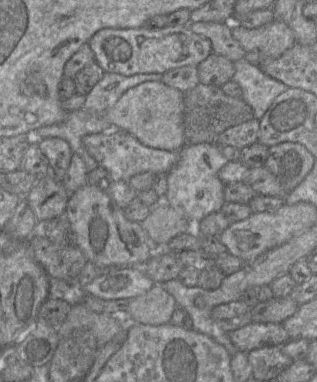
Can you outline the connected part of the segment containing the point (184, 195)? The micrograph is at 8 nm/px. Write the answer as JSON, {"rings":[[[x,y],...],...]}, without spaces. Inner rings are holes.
{"rings":[[[215,143],[184,146],[179,150],[177,164],[167,173],[168,190],[164,199],[160,200],[176,210],[182,210],[193,225],[199,223],[207,215],[220,211],[225,204],[225,185],[218,173],[228,162]]]}

